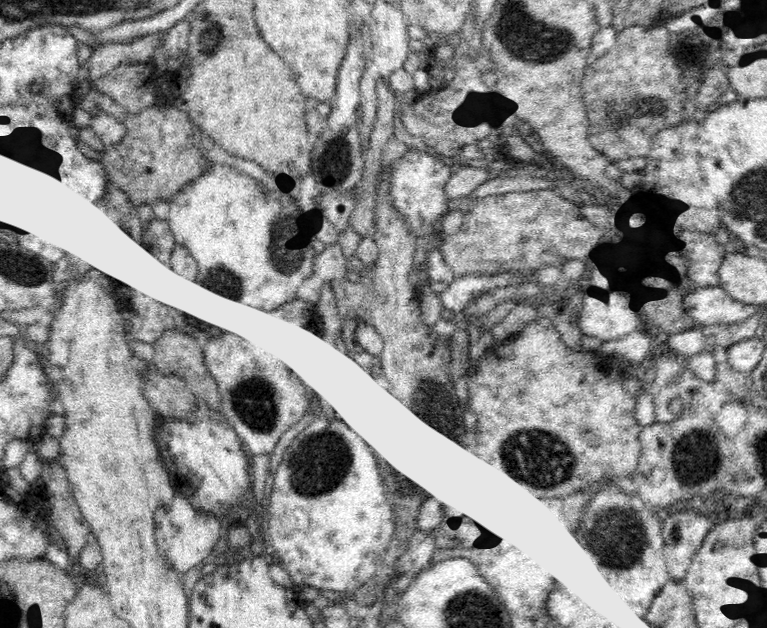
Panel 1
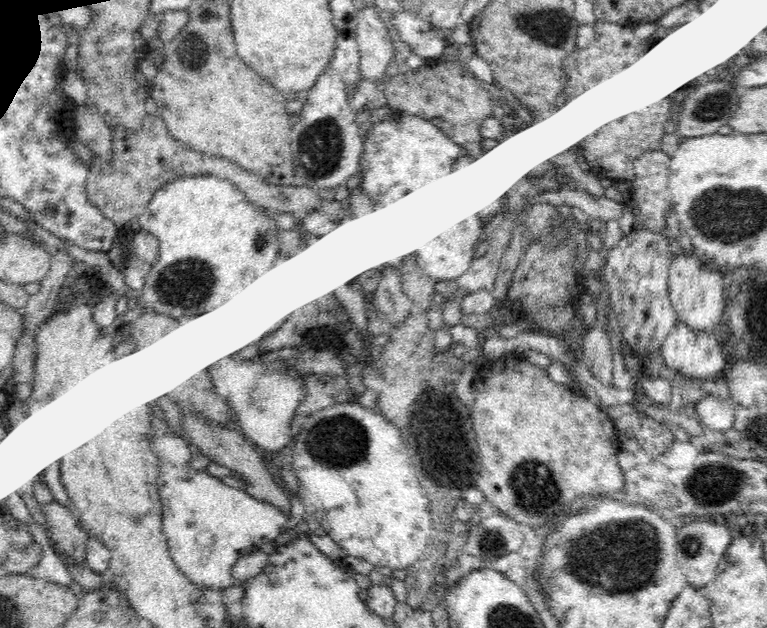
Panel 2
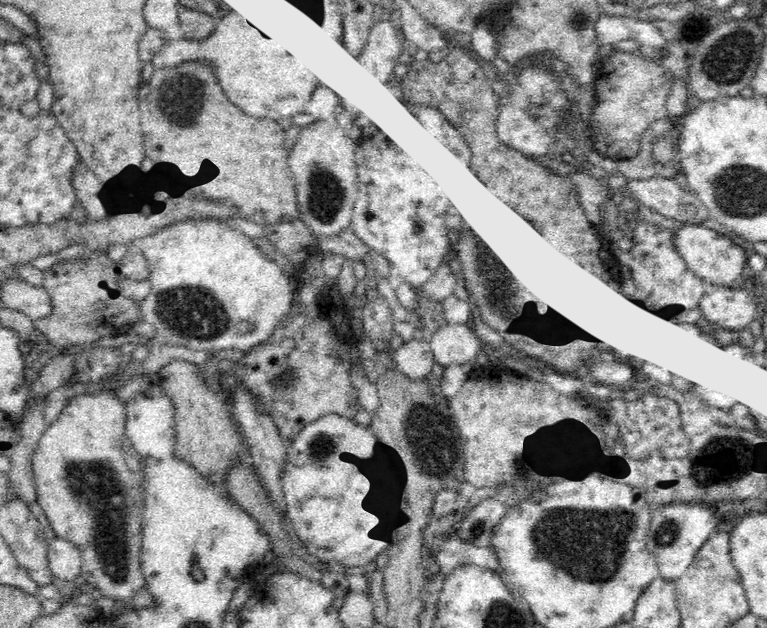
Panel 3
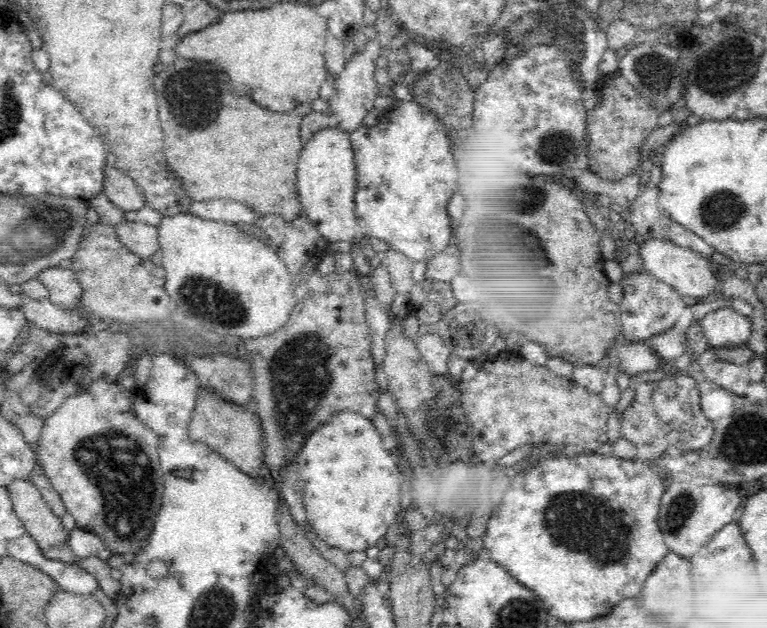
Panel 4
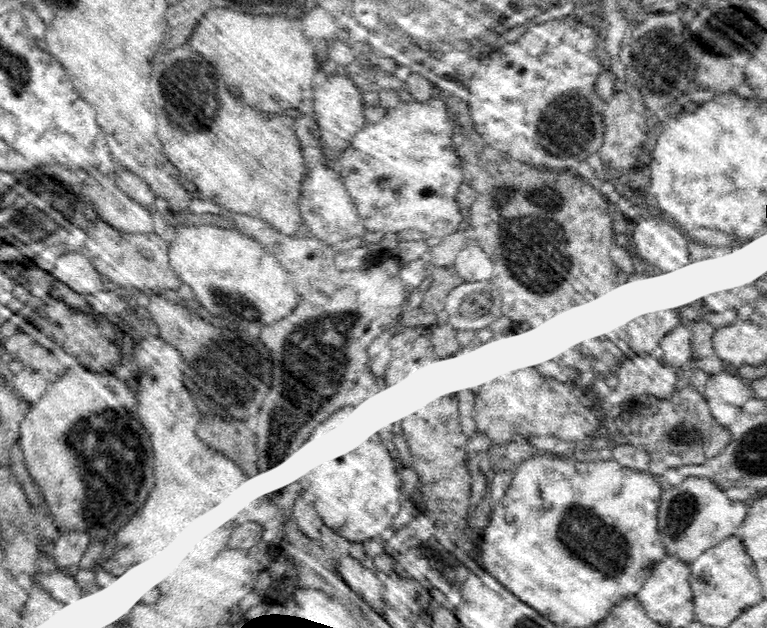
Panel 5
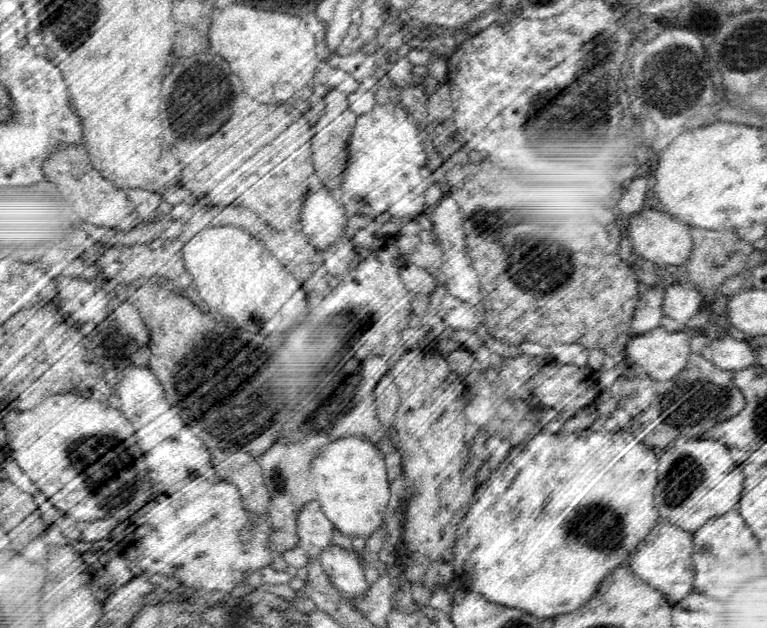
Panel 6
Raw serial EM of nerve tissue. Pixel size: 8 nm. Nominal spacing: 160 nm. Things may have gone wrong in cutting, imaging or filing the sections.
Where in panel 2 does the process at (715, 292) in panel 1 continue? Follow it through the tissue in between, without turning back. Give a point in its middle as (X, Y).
(695, 355)

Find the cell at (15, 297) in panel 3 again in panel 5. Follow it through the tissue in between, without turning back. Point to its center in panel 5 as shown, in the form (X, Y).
(75, 270)

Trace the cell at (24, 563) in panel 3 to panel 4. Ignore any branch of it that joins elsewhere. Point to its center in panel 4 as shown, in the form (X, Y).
(49, 534)

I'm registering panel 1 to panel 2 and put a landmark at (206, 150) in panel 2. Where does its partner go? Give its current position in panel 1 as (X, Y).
(228, 157)

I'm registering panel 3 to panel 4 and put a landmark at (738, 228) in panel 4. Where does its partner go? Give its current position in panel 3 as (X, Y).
(755, 205)

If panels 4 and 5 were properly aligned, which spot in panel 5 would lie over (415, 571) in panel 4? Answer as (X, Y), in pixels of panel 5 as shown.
(420, 577)

